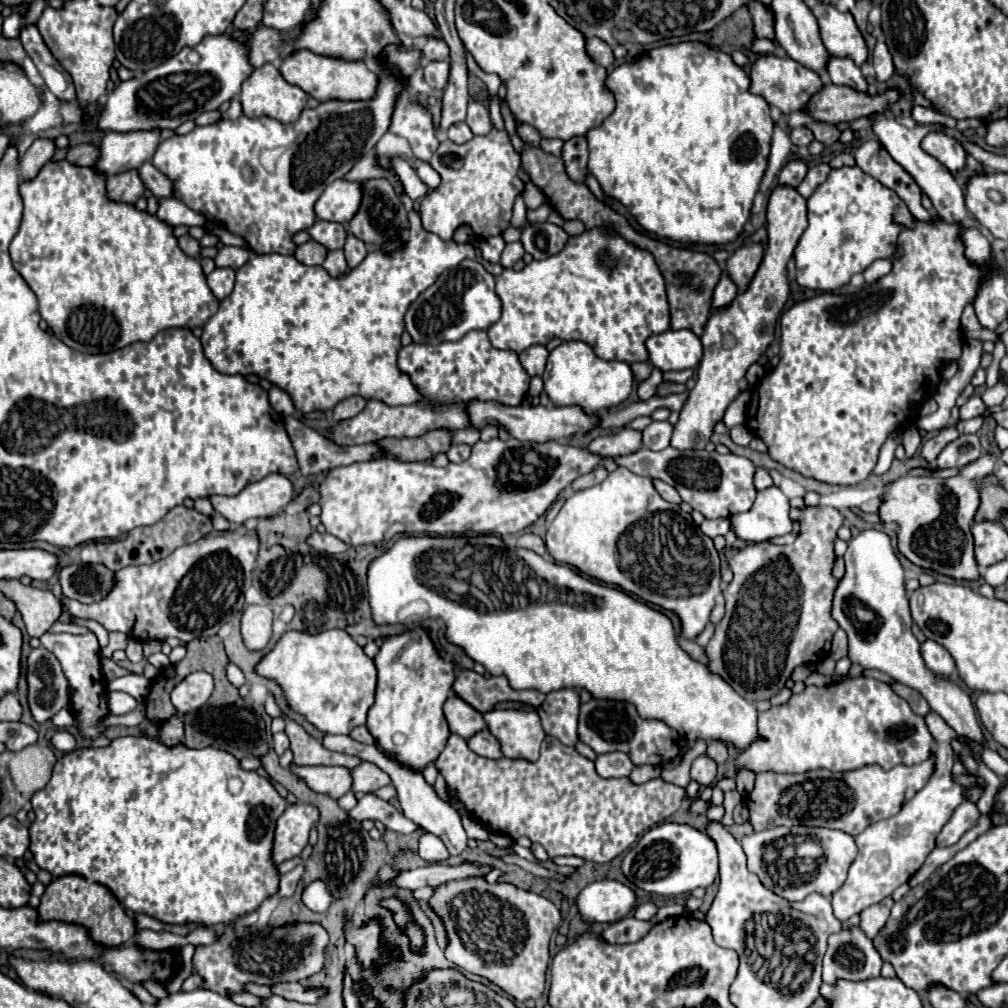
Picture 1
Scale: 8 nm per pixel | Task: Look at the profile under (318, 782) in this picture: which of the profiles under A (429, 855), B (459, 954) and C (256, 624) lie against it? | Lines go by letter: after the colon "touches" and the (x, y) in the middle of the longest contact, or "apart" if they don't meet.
A: apart
B: apart
C: apart

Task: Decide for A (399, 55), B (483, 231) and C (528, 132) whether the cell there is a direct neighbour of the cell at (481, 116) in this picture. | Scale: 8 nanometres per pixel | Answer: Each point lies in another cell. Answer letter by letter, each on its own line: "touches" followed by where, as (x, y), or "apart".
A: apart
B: touches (484, 134)
C: apart

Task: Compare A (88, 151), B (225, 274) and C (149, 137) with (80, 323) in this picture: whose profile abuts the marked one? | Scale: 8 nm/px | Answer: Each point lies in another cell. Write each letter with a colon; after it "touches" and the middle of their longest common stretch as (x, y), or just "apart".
A: touches (76, 164)
B: touches (211, 289)
C: touches (99, 171)

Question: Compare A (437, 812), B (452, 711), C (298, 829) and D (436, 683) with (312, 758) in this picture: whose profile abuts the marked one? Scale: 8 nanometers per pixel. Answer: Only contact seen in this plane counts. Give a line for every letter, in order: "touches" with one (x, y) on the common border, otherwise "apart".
A: touches (340, 752)
B: apart
C: apart
D: apart

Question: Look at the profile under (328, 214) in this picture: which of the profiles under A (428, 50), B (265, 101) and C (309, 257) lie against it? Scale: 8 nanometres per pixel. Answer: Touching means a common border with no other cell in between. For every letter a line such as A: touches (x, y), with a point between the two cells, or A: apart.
A: apart
B: apart
C: apart

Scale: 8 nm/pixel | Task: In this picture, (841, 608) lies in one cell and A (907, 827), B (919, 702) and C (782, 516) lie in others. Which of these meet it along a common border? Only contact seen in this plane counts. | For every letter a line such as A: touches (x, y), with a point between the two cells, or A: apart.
A: touches (945, 722)
B: touches (916, 690)
C: apart

